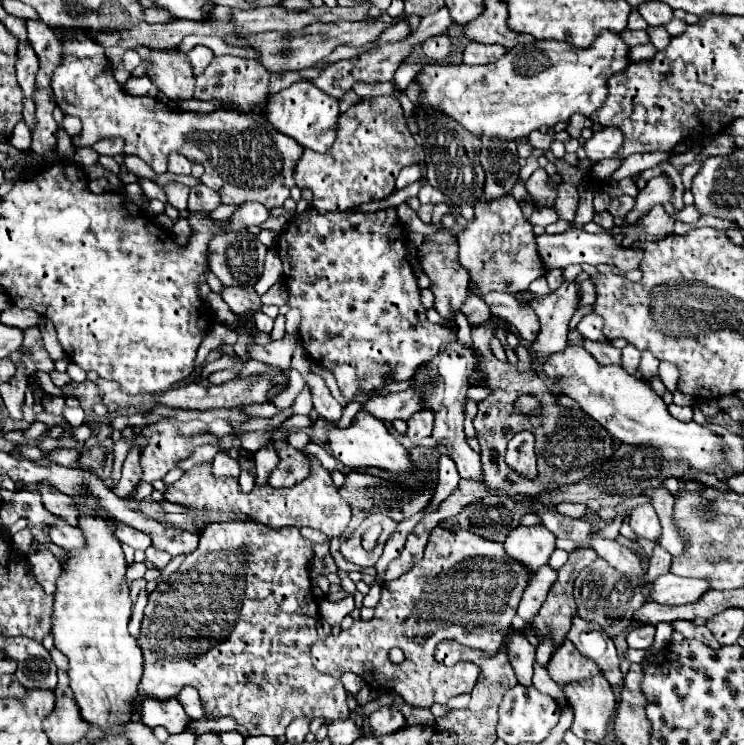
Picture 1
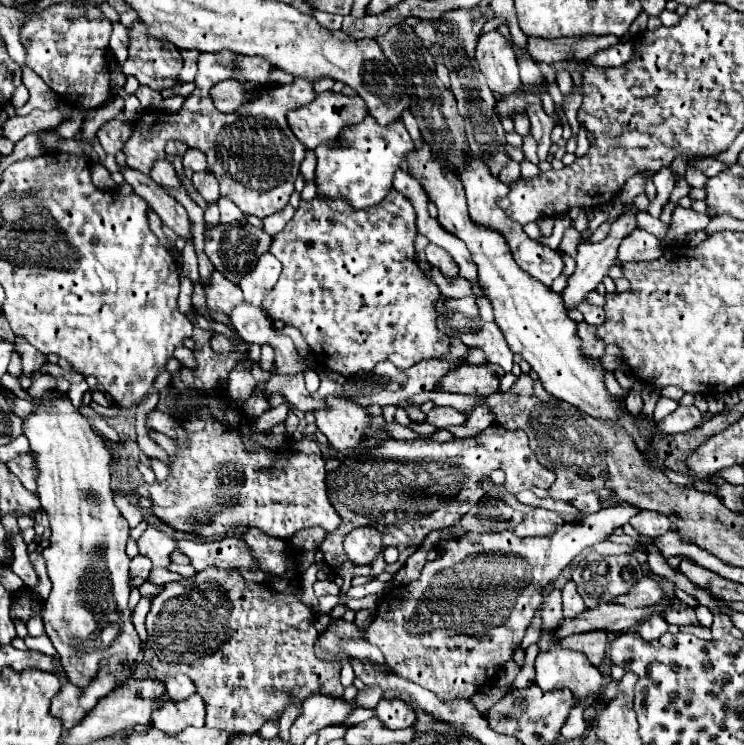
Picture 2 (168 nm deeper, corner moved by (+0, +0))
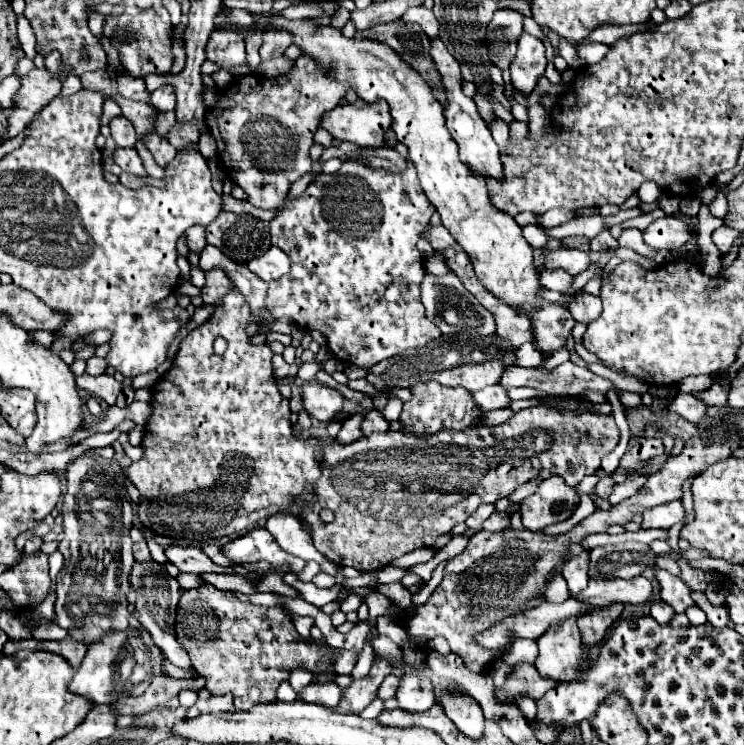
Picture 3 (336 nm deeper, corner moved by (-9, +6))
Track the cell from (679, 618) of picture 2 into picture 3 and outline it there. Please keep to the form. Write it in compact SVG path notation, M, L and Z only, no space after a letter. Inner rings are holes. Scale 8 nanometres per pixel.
M655 570L655 578L659 582L659 594L661 598L675 608L675 612L685 612L689 606L693 606L693 600L689 596L689 586L679 578L669 574L667 570Z

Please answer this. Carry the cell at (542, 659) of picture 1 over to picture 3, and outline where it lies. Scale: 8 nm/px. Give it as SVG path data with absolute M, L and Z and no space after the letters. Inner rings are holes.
M553 572L547 582L549 584L547 584L547 590L545 590L545 600L549 600L549 602L565 602L567 596L569 596L567 594L569 588L567 588L567 582L565 582L563 574Z

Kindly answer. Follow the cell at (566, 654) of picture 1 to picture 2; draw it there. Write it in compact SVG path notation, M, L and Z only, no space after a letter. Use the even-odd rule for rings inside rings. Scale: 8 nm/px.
M602 630L586 632L586 634L570 634L564 640L560 640L560 644L564 648L574 648L578 652L584 652L592 664L602 664L606 658L608 636Z

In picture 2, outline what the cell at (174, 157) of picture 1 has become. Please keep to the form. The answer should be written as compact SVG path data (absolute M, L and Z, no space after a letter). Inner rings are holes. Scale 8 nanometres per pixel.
M172 140L172 142L166 144L166 156L168 158L182 158L186 150L188 150L188 146L182 144L182 142L178 142L178 140Z

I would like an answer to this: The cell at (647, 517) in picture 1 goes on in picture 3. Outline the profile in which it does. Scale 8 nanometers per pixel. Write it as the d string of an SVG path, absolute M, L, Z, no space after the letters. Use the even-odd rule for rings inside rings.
M679 500L675 502L667 502L667 504L659 504L659 506L653 506L649 510L643 512L643 522L641 522L641 528L663 528L663 530L669 530L673 524L681 522L685 518L685 510L683 510L683 504Z

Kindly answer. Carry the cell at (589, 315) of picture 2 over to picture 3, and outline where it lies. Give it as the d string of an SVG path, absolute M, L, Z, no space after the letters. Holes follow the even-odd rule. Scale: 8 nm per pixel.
M541 268L539 270L539 284L543 288L555 290L555 292L567 292L571 288L571 276L565 274L565 270L561 270L561 268L557 268L557 270Z

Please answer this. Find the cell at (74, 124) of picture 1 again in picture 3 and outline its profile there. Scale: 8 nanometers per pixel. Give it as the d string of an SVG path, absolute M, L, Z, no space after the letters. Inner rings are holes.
M125 116L113 118L109 122L109 128L111 128L111 136L117 142L117 146L135 146L137 134L135 134L133 124Z

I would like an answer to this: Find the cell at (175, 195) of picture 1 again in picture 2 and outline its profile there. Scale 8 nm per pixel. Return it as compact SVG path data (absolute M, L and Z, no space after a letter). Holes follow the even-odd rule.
M158 160L150 172L150 178L154 182L158 182L160 186L166 186L166 188L178 188L180 182L178 182L178 176L176 176L176 170L170 162L166 160Z

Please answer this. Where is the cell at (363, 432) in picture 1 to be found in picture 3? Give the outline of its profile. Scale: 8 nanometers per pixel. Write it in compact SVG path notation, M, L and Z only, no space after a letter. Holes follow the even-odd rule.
M305 382L301 390L303 398L303 410L321 422L331 422L335 420L337 412L343 406L343 394L335 388L323 386L319 382Z

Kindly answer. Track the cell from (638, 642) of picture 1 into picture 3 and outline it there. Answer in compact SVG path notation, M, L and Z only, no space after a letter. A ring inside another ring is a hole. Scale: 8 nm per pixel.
M653 600L651 602L651 616L657 618L657 622L665 624L665 622L669 622L669 618L673 614L675 614L675 610L667 602L663 602L663 600Z

